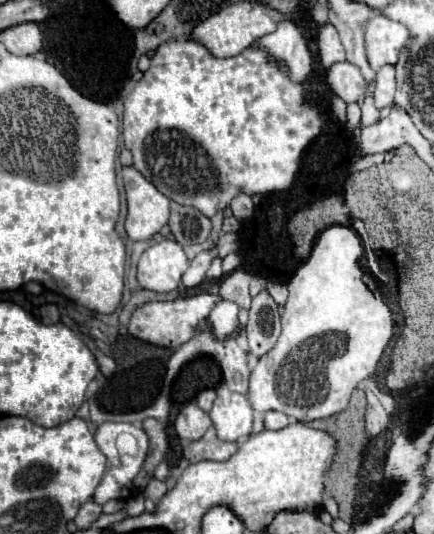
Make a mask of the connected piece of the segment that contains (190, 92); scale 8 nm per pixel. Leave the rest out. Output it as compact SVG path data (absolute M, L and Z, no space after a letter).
M168 41L162 43L156 53L152 55L152 63L150 69L144 73L144 77L134 85L134 89L130 91L130 95L124 99L124 121L122 121L122 137L124 137L124 147L132 153L134 157L134 167L150 181L154 183L154 187L166 195L168 199L180 203L180 205L190 205L196 207L202 215L206 217L214 217L216 211L222 211L230 205L230 201L238 195L238 193L248 193L248 195L256 195L256 193L272 193L272 191L286 191L298 173L300 167L300 157L304 153L304 149L308 147L308 143L322 131L324 121L320 119L318 109L304 99L304 89L298 83L292 83L288 79L286 69L280 69L278 61L272 61L264 51L256 49L256 47L248 47L244 49L240 55L232 57L232 59L216 59L208 53L206 47L202 47L196 41Z

